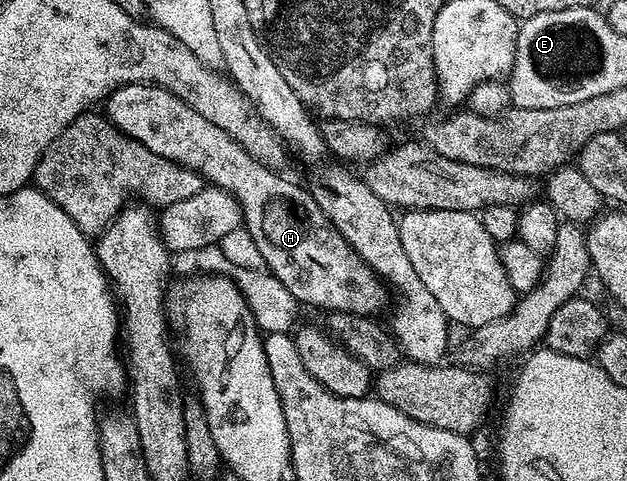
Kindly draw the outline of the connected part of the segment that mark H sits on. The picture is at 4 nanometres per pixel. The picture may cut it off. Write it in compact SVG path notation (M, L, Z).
M121 85L105 98L103 113L119 131L143 143L147 151L155 151L155 155L163 159L171 159L176 165L195 170L210 186L228 192L241 207L243 227L251 235L251 239L255 239L255 247L259 247L264 268L276 276L302 306L314 305L317 309L331 309L334 314L354 313L368 317L377 315L385 304L390 304L391 293L385 282L370 265L359 259L359 255L347 243L347 239L339 235L336 227L329 224L327 215L323 215L319 203L315 203L312 192L306 186L304 189L303 186L288 181L281 177L285 175L268 169L263 163L247 155L247 151L243 151L243 147L239 147L239 143L235 143L235 139L231 139L231 135L223 131L223 127L217 127L210 120L203 119L203 115L187 107L187 103L171 95L171 91L157 85Z

